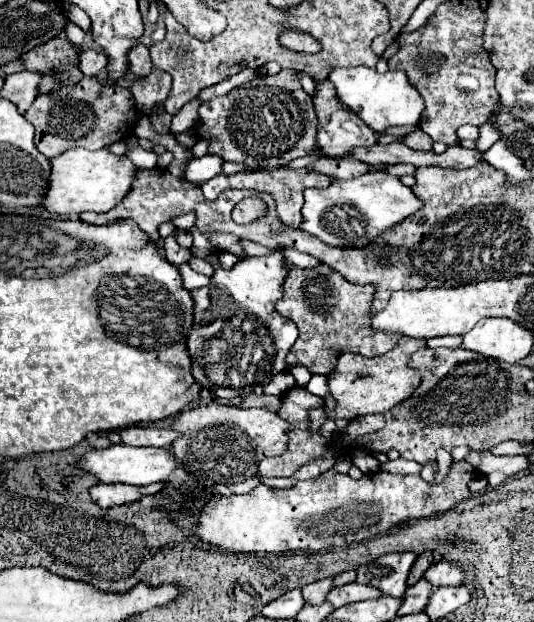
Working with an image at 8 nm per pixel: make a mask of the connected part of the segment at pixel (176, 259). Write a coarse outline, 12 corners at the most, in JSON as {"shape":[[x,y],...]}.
{"shape":[[175,234],[165,238],[167,260],[175,266],[187,262],[191,252],[175,242]]}

